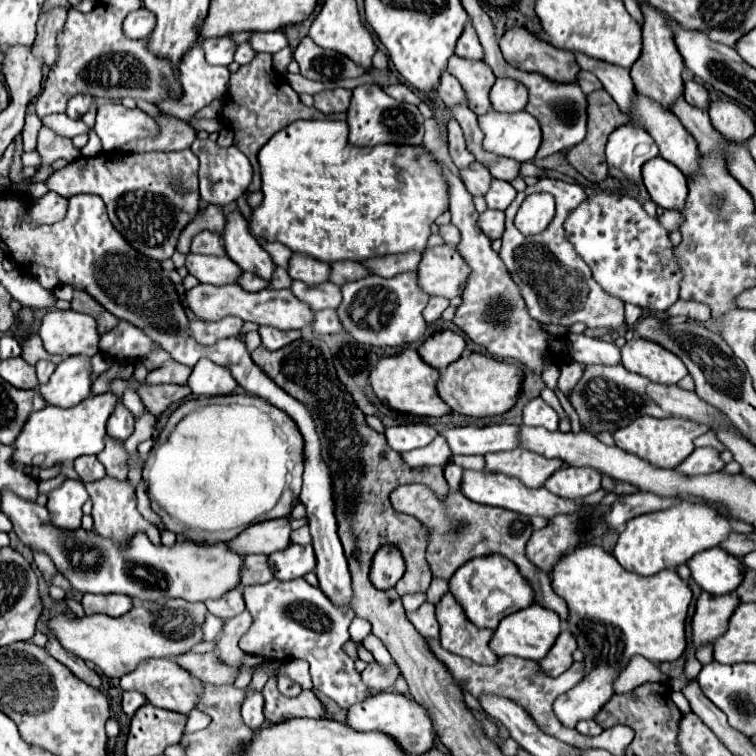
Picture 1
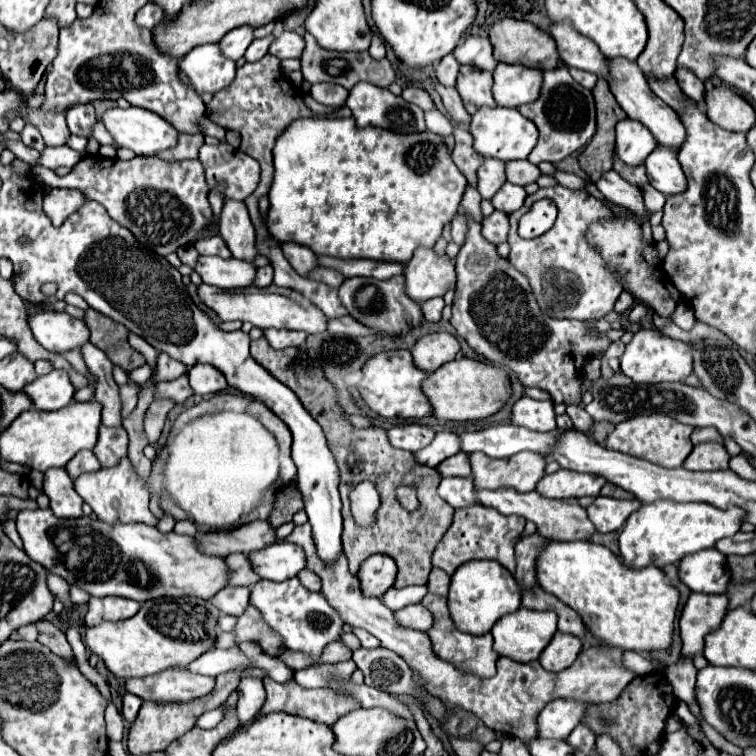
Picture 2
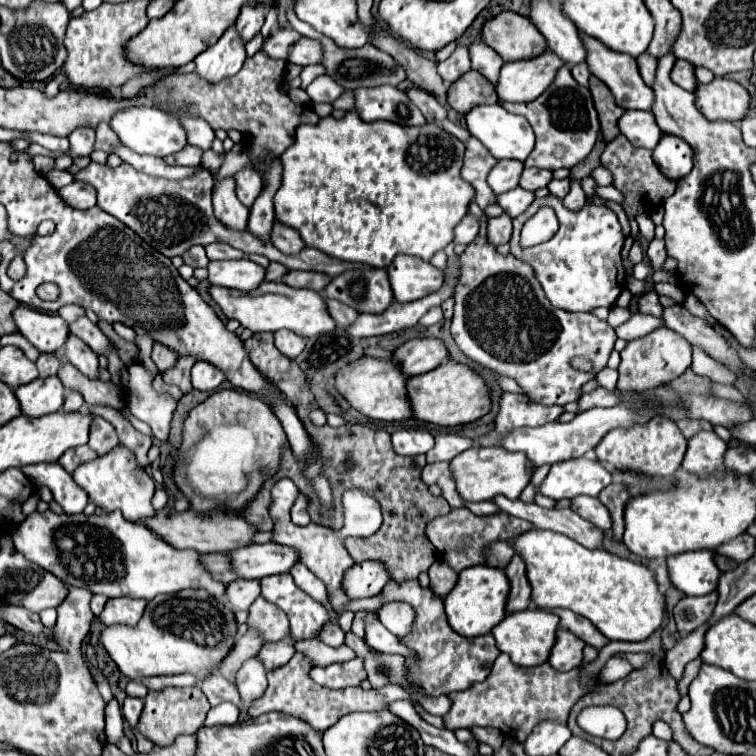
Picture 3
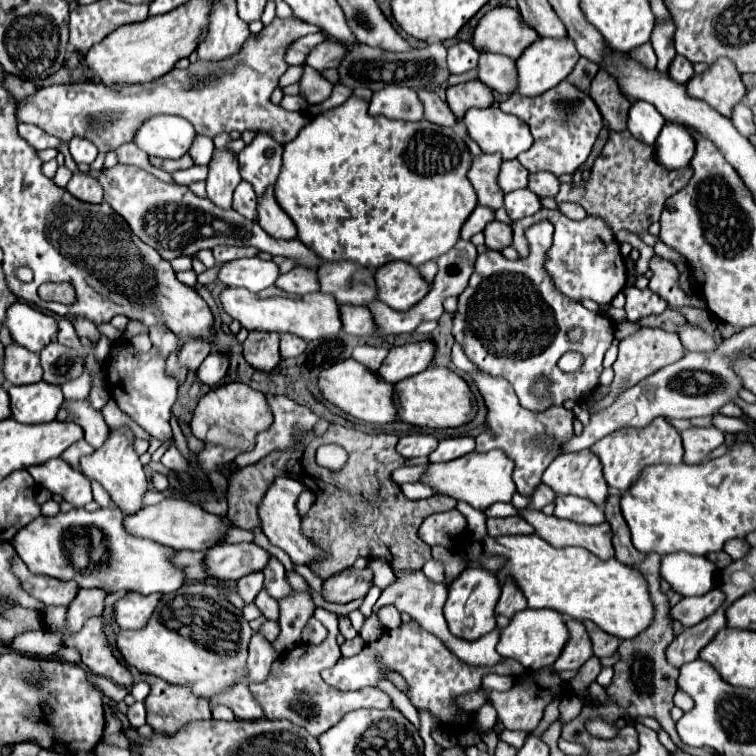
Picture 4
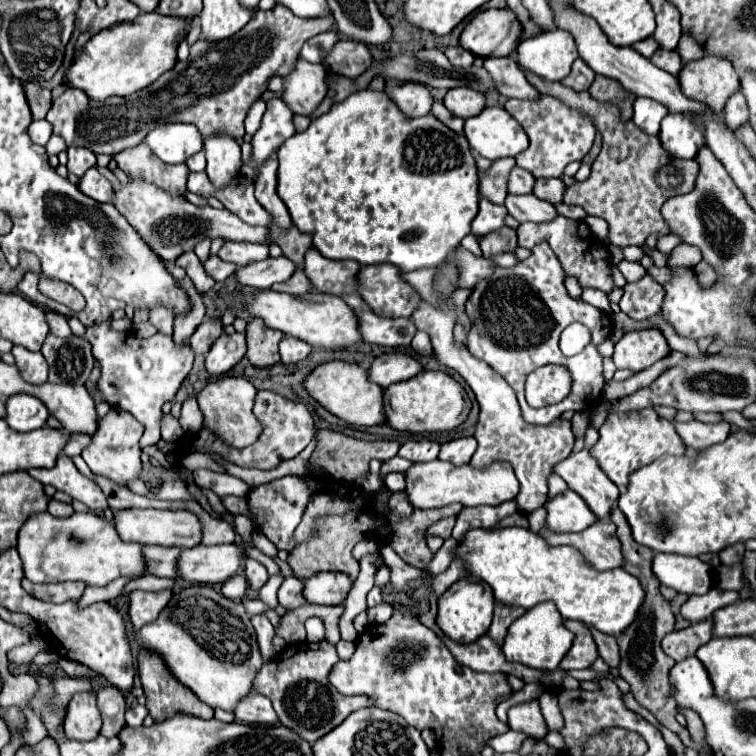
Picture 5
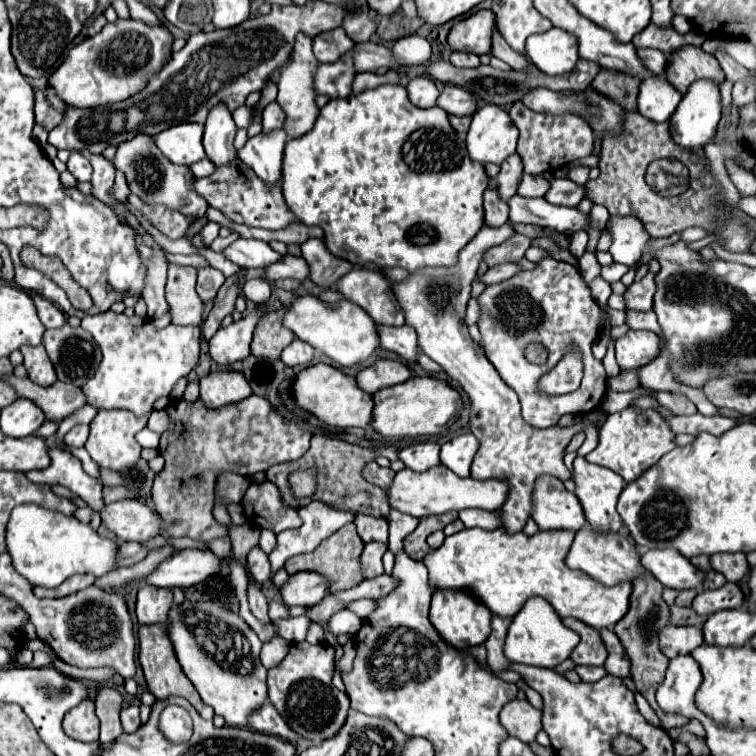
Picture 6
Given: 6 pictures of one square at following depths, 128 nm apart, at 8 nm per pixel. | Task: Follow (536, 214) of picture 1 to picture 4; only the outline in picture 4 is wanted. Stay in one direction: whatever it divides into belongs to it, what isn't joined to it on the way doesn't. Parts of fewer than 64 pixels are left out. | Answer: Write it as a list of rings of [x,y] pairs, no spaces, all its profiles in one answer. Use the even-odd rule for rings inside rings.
[[[546,220],[537,222],[526,230],[525,237],[530,246],[528,258],[506,260],[500,252],[494,252],[494,250],[480,254],[476,260],[476,268],[470,278],[470,284],[458,298],[458,312],[454,316],[454,328],[452,328],[454,338],[464,348],[466,356],[480,370],[506,378],[514,386],[514,390],[520,398],[520,404],[532,412],[544,412],[552,404],[562,406],[566,400],[582,402],[582,398],[592,394],[598,388],[604,354],[614,340],[614,324],[608,316],[604,316],[602,312],[590,312],[580,302],[568,300],[562,292],[556,292],[556,286],[552,284],[552,278],[548,276],[548,272],[544,268],[546,252],[552,246],[552,232],[554,232],[554,226]],[[572,326],[580,326],[584,330],[584,340],[580,344],[568,342],[566,332]],[[566,352],[578,352],[584,356],[584,362],[578,372],[562,372],[558,368],[558,360]],[[538,376],[548,376],[552,380],[552,390],[550,390],[548,398],[536,398],[530,392],[530,386],[534,384],[534,380]]]

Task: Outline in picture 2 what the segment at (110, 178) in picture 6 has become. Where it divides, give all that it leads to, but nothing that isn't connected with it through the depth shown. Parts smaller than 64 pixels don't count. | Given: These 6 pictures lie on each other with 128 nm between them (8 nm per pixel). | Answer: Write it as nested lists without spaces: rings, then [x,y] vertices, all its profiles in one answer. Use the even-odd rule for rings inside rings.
[[[48,190],[44,196],[44,212],[52,220],[52,226],[59,227],[72,212],[76,212],[86,202],[80,190]]]

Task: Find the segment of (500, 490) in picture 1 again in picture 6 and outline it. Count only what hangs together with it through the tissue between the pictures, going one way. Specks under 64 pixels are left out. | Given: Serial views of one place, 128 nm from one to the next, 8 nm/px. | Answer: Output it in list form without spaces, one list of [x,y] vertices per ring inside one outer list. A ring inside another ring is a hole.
[[[580,528],[576,532],[576,538],[574,538],[570,552],[566,556],[566,566],[584,570],[588,576],[592,576],[594,580],[598,580],[604,586],[614,586],[620,582],[632,582],[646,572],[640,564],[640,554],[638,554],[638,548],[632,540],[628,540],[620,532],[598,534],[592,528]]]

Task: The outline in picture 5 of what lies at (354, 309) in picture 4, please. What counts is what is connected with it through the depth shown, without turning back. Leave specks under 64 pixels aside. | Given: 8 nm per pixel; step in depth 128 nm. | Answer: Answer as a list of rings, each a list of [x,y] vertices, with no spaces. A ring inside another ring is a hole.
[[[366,310],[358,314],[360,318],[360,332],[366,342],[378,344],[378,346],[390,346],[390,348],[400,348],[400,346],[410,346],[416,326],[408,318],[380,318],[374,312]]]

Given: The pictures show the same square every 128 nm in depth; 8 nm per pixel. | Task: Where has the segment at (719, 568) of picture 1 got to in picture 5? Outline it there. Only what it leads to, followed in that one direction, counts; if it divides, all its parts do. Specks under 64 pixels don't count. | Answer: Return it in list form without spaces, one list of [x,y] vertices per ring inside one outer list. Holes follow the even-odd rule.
[[[654,554],[652,570],[660,584],[684,594],[706,594],[712,588],[710,566],[700,558],[680,554]]]

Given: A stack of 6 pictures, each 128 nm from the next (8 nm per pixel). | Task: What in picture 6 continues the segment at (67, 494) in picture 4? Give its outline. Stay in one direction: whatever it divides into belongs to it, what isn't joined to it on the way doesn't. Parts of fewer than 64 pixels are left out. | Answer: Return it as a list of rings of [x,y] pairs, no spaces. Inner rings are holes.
[[[50,444],[50,466],[44,470],[32,470],[26,472],[26,478],[36,482],[36,484],[60,484],[70,488],[76,496],[80,496],[82,500],[86,500],[86,504],[94,510],[100,510],[104,506],[102,502],[102,484],[88,476],[80,464],[80,460],[76,456],[72,456],[70,452],[60,450],[58,446]]]

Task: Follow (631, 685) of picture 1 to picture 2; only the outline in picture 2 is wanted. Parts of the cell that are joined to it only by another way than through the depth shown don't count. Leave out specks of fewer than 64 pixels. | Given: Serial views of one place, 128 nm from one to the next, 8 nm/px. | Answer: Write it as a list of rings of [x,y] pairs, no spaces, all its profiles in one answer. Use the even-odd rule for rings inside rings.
[[[310,524],[296,526],[290,536],[286,536],[286,542],[300,544],[306,552],[306,568],[310,568],[314,574],[320,576],[322,580],[322,594],[328,600],[332,608],[340,612],[340,618],[348,622],[350,626],[358,626],[368,630],[372,636],[380,640],[382,648],[394,650],[398,656],[410,664],[414,672],[420,672],[424,676],[424,684],[428,692],[436,698],[440,698],[444,704],[462,708],[466,712],[472,712],[478,716],[488,728],[502,732],[504,736],[516,736],[522,742],[530,742],[536,738],[536,718],[540,710],[556,698],[572,698],[580,702],[612,702],[620,696],[620,692],[628,686],[632,678],[636,678],[634,672],[626,670],[620,664],[622,652],[618,648],[608,648],[608,646],[590,646],[580,652],[572,668],[566,668],[564,672],[552,674],[540,666],[540,662],[528,662],[520,664],[510,658],[500,658],[496,664],[496,676],[492,678],[476,678],[472,674],[462,674],[458,668],[452,668],[452,664],[440,660],[432,648],[430,640],[424,632],[410,630],[410,628],[400,628],[392,616],[392,610],[388,610],[378,598],[368,598],[364,600],[358,578],[350,574],[346,556],[342,554],[332,568],[324,568],[320,564],[320,558],[316,556],[316,546],[312,540],[312,530]]]

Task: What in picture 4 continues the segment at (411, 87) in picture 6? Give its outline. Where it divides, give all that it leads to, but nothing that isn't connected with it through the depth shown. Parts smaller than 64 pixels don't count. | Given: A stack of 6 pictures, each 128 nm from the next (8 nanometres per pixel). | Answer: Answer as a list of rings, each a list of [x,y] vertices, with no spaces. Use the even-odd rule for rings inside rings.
[[[388,86],[372,96],[370,114],[382,114],[392,120],[416,122],[424,118],[424,108],[420,104],[416,90],[404,86]]]

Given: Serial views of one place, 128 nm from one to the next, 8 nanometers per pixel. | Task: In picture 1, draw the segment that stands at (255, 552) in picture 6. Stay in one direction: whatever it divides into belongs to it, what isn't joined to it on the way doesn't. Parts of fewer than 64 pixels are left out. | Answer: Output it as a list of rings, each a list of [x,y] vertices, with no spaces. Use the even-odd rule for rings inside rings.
[[[234,588],[232,592],[226,592],[220,600],[208,600],[206,608],[210,614],[228,620],[230,616],[236,616],[244,612],[244,598],[242,598],[242,588]]]

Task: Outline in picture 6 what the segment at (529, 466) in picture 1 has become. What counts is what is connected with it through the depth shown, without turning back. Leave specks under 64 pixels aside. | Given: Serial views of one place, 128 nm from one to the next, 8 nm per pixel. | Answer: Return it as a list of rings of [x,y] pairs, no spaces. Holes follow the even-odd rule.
[[[434,466],[426,472],[414,472],[410,468],[400,470],[392,484],[386,488],[388,504],[390,508],[396,508],[398,512],[410,514],[414,518],[424,518],[432,514],[444,514],[450,510],[464,510],[464,508],[484,508],[484,510],[496,510],[500,504],[504,504],[508,494],[508,486],[502,480],[472,480],[472,478],[460,478],[450,468]]]

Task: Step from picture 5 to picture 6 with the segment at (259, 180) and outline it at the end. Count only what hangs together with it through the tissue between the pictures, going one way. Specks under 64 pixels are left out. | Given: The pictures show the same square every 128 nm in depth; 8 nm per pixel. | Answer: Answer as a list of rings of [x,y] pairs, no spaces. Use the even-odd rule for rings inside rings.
[[[260,132],[238,152],[238,158],[248,164],[266,184],[280,180],[282,168],[282,150],[286,142],[286,132]]]

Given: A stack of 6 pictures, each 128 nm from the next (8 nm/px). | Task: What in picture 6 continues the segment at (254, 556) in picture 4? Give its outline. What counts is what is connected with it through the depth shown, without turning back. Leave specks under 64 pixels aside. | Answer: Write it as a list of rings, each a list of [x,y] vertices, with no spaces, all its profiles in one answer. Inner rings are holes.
[[[178,550],[168,560],[160,562],[154,572],[150,572],[144,582],[150,586],[164,588],[188,588],[204,582],[220,572],[220,558],[210,550]]]

